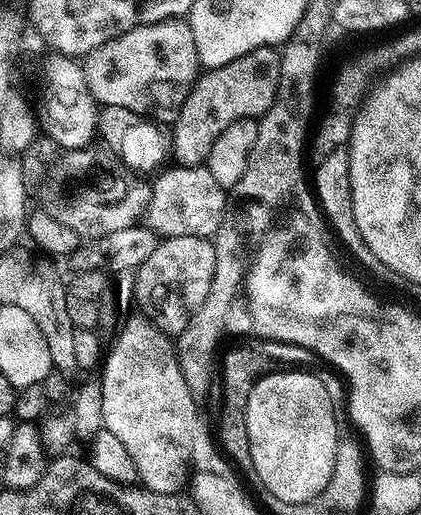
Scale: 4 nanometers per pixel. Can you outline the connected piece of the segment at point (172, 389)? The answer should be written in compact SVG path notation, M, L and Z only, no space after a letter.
M136 316L131 319L123 328L123 332L118 336L115 347L110 347L107 354L108 361L111 360L111 368L107 369L104 376L101 376L103 383L103 391L101 392L101 412L103 413L103 425L106 430L113 432L113 436L121 439L121 444L125 444L125 448L129 451L129 456L133 456L133 464L137 464L137 472L139 473L139 482L146 486L148 490L153 492L165 492L166 494L180 493L188 485L189 471L187 465L191 462L191 445L195 442L195 405L197 399L194 394L189 392L189 384L185 384L185 376L179 367L179 356L177 346L174 341L163 331L159 330L142 316Z

